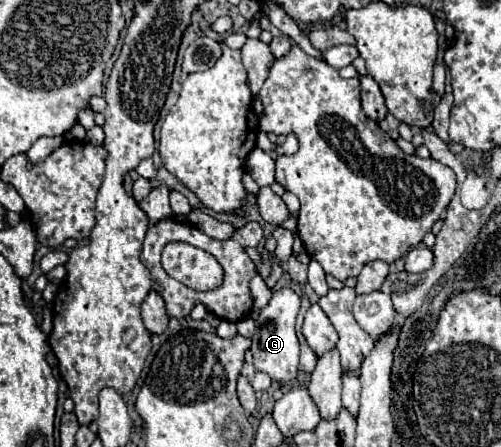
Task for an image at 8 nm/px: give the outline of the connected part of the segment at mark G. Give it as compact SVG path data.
M281 287L273 291L267 307L261 309L255 319L255 333L251 337L253 345L253 365L257 371L265 371L273 381L289 385L295 381L299 371L299 341L295 335L295 319L299 313L299 295L291 287Z

